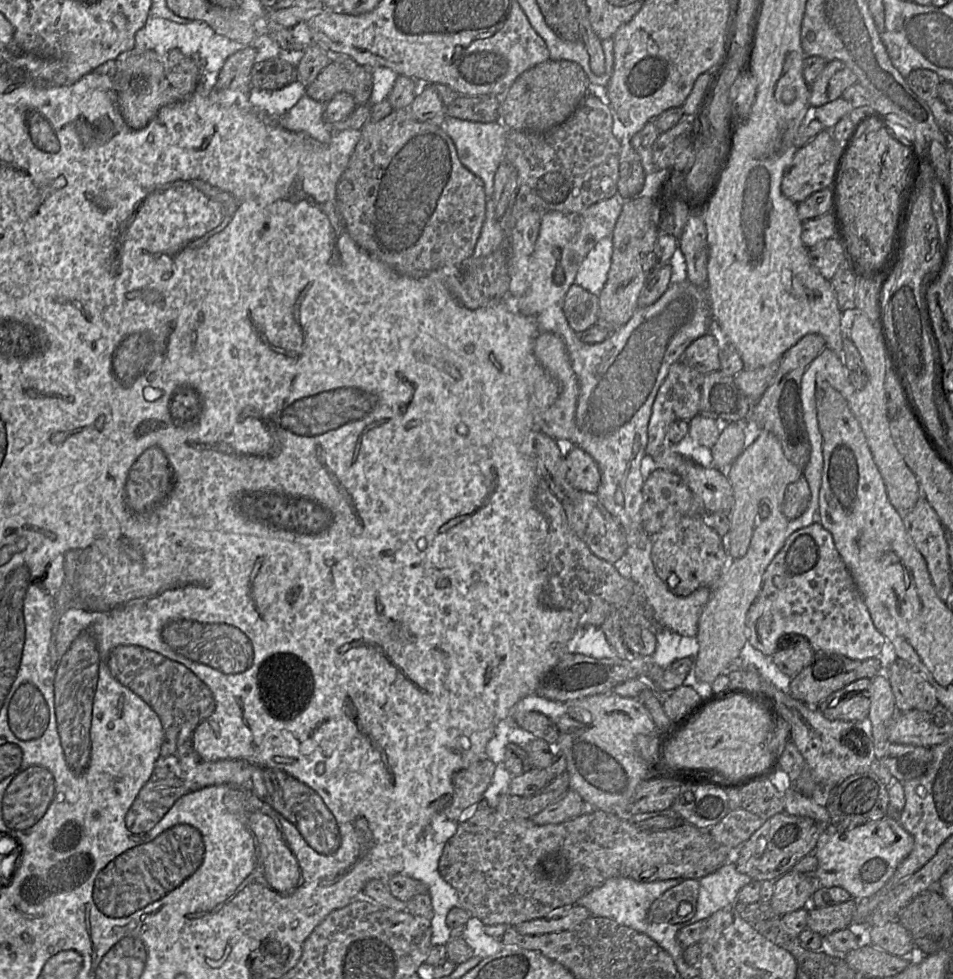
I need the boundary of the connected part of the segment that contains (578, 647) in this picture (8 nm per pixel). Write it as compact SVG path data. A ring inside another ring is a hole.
M595 625L579 627L567 643L567 652L596 659L618 658L601 627Z

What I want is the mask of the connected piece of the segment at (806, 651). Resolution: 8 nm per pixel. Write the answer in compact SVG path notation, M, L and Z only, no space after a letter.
M801 635L779 639L777 650L771 656L778 669L794 678L811 662L815 651Z

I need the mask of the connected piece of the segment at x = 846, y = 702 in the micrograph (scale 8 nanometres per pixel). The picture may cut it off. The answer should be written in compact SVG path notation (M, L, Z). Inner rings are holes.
M858 679L834 692L817 709L829 720L861 722L868 717L871 679Z

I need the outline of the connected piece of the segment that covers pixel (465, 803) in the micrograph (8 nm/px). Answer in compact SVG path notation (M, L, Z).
M484 758L456 772L453 776L453 797L443 811L446 817L457 820L465 809L480 803L495 770L496 764L489 758Z

